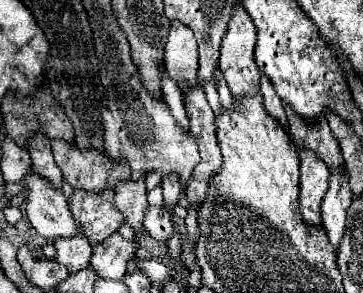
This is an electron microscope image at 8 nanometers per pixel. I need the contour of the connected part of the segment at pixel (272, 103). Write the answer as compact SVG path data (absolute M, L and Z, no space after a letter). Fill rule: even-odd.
M263 76L263 104L265 104L265 110L271 118L275 118L283 128L285 132L289 132L289 122L287 122L287 116L285 116L285 108L279 100L279 96L275 96L275 92L271 92L271 84L267 84L267 76Z

